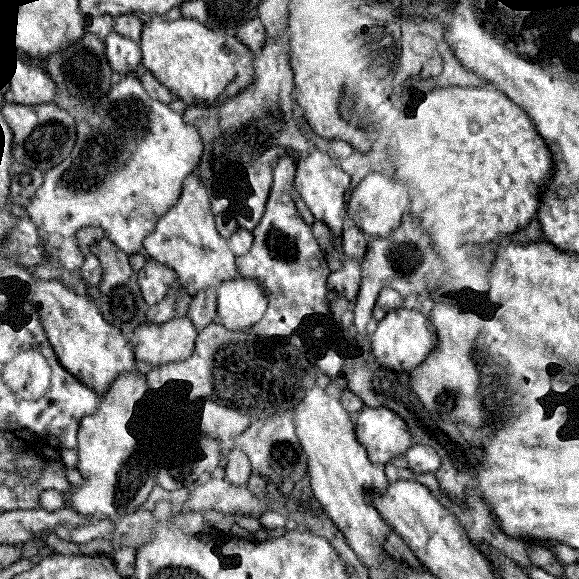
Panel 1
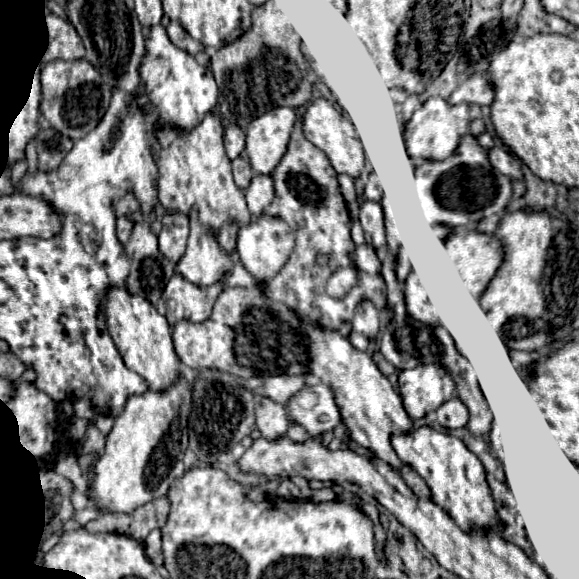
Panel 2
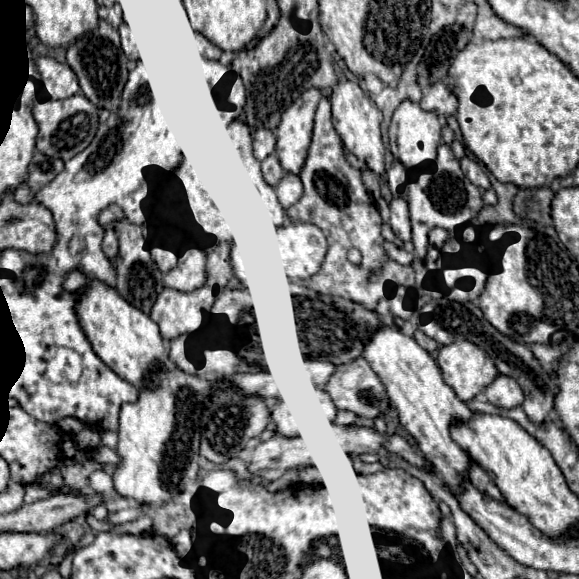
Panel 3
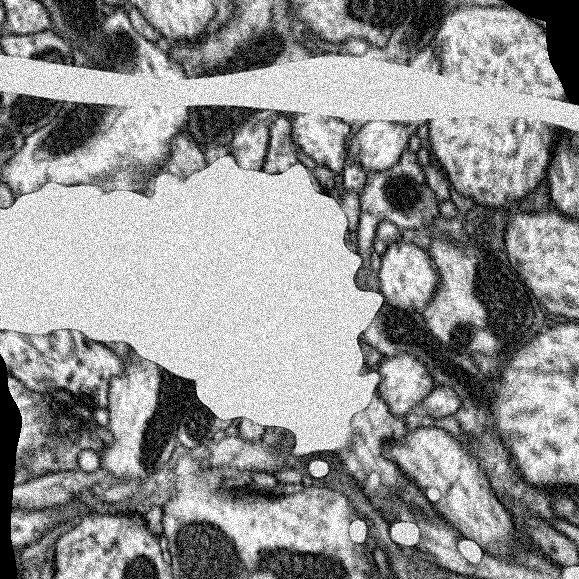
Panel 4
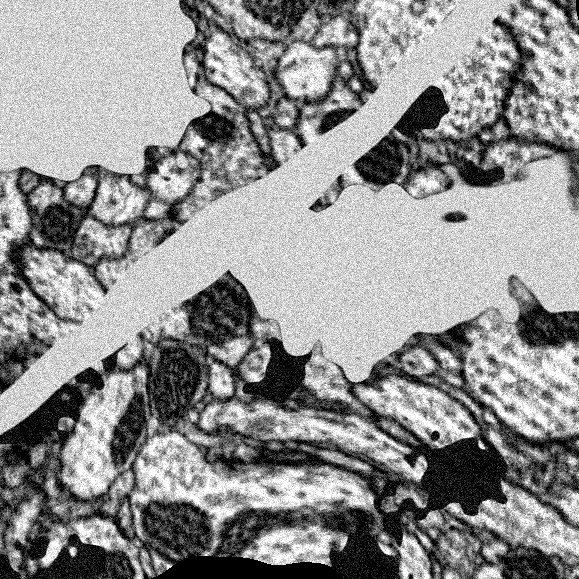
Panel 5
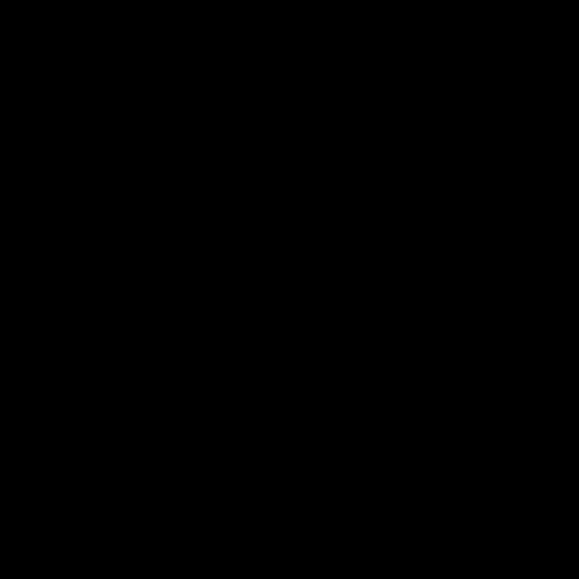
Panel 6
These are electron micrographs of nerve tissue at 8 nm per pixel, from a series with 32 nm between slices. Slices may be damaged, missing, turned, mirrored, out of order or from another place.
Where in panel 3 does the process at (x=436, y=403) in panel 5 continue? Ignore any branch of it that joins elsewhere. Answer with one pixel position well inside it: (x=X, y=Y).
(x=527, y=476)

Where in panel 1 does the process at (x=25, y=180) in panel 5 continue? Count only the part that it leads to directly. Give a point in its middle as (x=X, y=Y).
(x=92, y=273)

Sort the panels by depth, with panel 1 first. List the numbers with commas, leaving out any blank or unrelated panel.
1, 4, 3, 2, 5

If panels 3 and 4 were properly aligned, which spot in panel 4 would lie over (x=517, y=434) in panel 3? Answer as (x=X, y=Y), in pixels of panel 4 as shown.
(x=449, y=442)

